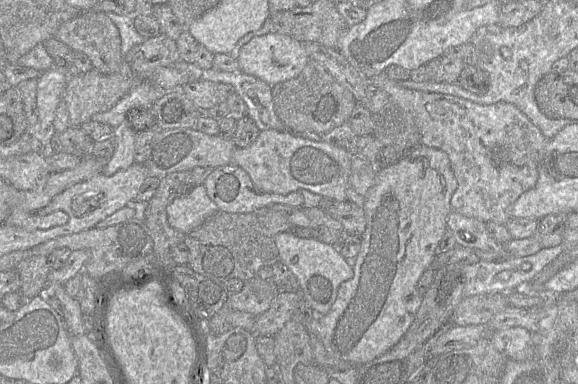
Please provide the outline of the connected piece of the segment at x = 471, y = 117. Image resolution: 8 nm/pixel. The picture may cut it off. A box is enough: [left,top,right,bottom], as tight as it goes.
[367,72,548,225]

